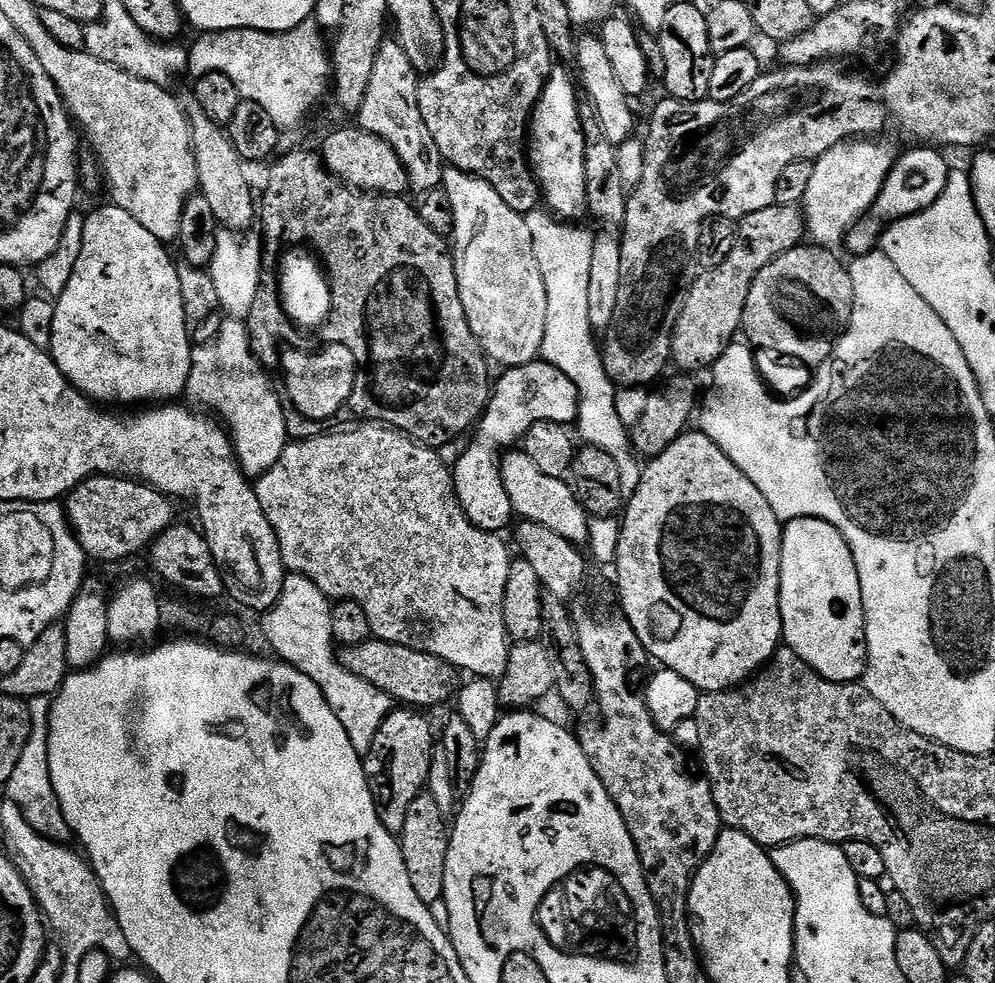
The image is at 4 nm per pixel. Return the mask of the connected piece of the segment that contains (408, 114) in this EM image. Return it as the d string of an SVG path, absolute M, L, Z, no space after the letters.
M396 38L385 39L378 50L378 58L374 58L374 74L370 74L370 86L358 113L358 124L396 151L408 175L409 189L423 194L441 187L446 165L438 146L434 146L434 134L430 134L422 119L422 110L418 106L419 89L418 71L403 46Z

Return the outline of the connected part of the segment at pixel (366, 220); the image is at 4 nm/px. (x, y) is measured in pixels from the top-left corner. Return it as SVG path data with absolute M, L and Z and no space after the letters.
M288 152L268 172L268 185L262 192L262 200L259 199L258 202L258 222L262 224L264 230L262 234L267 251L269 248L270 251L279 253L285 246L290 248L308 246L304 244L310 242L316 247L314 252L327 275L332 295L332 309L327 320L319 329L318 335L324 339L322 341L325 345L341 344L349 347L357 360L356 384L349 396L347 411L352 411L356 416L364 416L360 418L365 421L395 428L396 431L403 432L405 436L417 440L419 444L426 444L430 448L440 450L443 449L443 444L448 444L455 436L462 435L471 425L473 427L483 415L492 389L491 379L488 380L490 362L484 355L484 351L481 350L481 344L474 338L465 311L462 309L457 288L456 260L447 239L430 230L422 221L419 211L413 205L411 208L404 199L403 195L373 194L350 188L326 171L324 161L317 153L315 156L312 152Z

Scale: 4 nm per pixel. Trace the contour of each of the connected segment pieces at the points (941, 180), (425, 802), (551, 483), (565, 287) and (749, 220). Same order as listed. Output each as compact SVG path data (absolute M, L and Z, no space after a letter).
M932 146L912 148L914 149L904 154L902 152L897 157L896 162L892 164L890 174L887 175L886 182L883 183L882 190L879 191L878 198L845 236L845 249L848 248L853 257L866 256L875 251L884 229L889 224L929 209L946 188L952 168L939 153L941 151Z
M421 794L410 802L410 810L406 810L406 826L398 833L402 858L406 862L406 874L410 874L410 883L414 886L414 894L422 898L422 902L430 905L435 899L443 897L444 875L446 874L446 854L450 835L449 821L444 821L446 814L434 802L434 798Z
M508 450L503 453L500 462L502 486L510 494L512 511L517 517L538 522L546 530L554 530L577 546L587 545L589 516L576 500L575 491L561 477L542 474L534 462L522 450Z
M547 210L529 212L524 216L526 226L530 226L530 238L534 238L534 258L538 258L538 270L542 270L542 282L546 282L546 334L542 334L541 357L545 363L554 365L556 369L566 374L575 388L579 391L580 406L576 419L577 437L587 447L604 449L615 458L618 469L618 479L621 480L622 501L627 502L638 490L641 481L643 465L632 447L630 432L627 426L634 425L642 416L646 392L640 386L624 386L617 390L616 385L606 374L603 353L592 331L590 318L589 291L590 291L590 262L594 258L595 235L584 228L576 228L575 223L565 222L552 215Z
M775 203L766 206L766 210L743 213L738 224L734 250L730 250L726 262L722 262L722 266L701 271L701 276L692 285L689 283L683 293L672 331L671 363L677 364L680 367L677 369L688 374L696 374L699 368L711 369L741 331L746 298L754 278L758 278L760 271L774 262L774 258L789 248L801 247L805 240L804 214L797 205L782 206Z

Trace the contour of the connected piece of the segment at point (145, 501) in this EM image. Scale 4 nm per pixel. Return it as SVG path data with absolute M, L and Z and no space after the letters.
M101 476L84 480L66 497L66 515L76 541L82 546L89 561L101 560L112 564L115 560L128 560L147 549L153 540L171 528L173 501L135 478Z

